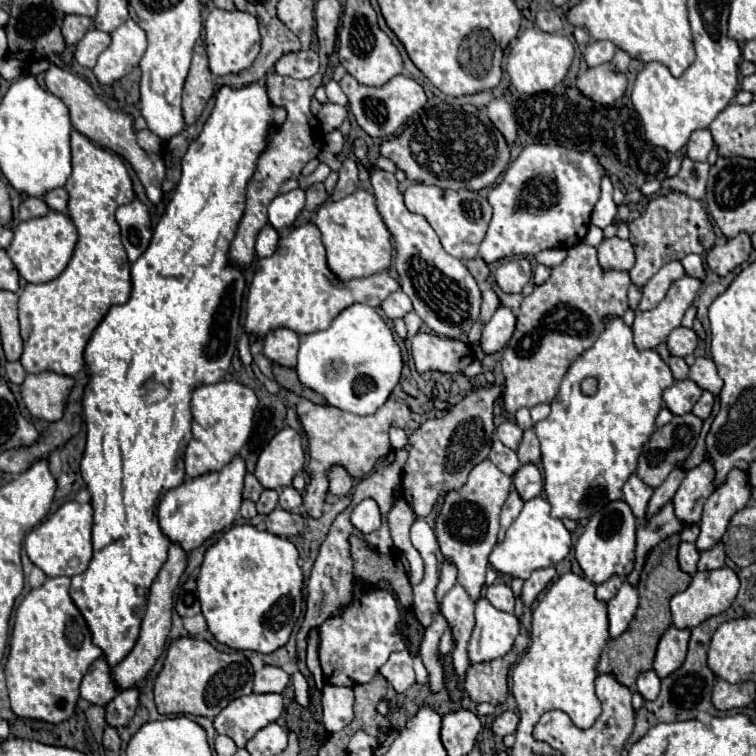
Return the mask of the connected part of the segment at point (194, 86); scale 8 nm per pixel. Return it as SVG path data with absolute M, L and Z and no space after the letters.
M197 43L193 51L193 63L183 87L183 117L187 125L193 125L197 121L213 91L215 83L207 65L207 51L201 43Z

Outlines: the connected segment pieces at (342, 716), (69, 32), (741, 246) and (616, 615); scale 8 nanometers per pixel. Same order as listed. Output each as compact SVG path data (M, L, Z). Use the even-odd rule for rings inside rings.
M325 685L323 687L323 725L329 733L341 731L353 719L353 689Z
M65 15L63 21L63 37L67 41L67 45L75 45L91 27L93 19L85 17L85 15Z
M739 233L733 239L727 239L723 245L715 245L707 253L707 265L719 275L725 277L729 271L747 261L751 251L751 239L747 233Z
M623 583L617 595L607 603L609 615L609 639L617 639L629 625L637 609L637 589L629 583Z

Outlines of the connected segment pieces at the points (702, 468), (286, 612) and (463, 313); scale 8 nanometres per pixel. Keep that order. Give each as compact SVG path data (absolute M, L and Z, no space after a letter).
M711 459L691 469L673 497L677 517L685 523L699 523L707 497L715 491L715 469Z
M247 523L233 525L231 529L223 531L213 545L207 547L197 577L197 591L207 627L219 643L241 651L251 649L257 653L273 653L287 643L303 609L303 573L297 565L297 559L297 547L289 539L269 531L259 531Z
M373 171L371 183L377 199L377 209L395 241L395 267L399 273L401 291L413 301L413 309L423 319L423 323L427 323L437 335L451 339L467 335L473 323L479 319L481 291L477 281L459 259L443 251L441 241L429 223L425 223L421 215L407 211L393 173Z

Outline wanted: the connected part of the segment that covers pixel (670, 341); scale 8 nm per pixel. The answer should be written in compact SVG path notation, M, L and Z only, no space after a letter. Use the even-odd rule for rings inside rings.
M677 327L667 337L667 347L669 347L669 353L673 357L685 357L685 355L689 355L689 353L695 351L695 347L697 347L697 335L695 335L693 329Z

